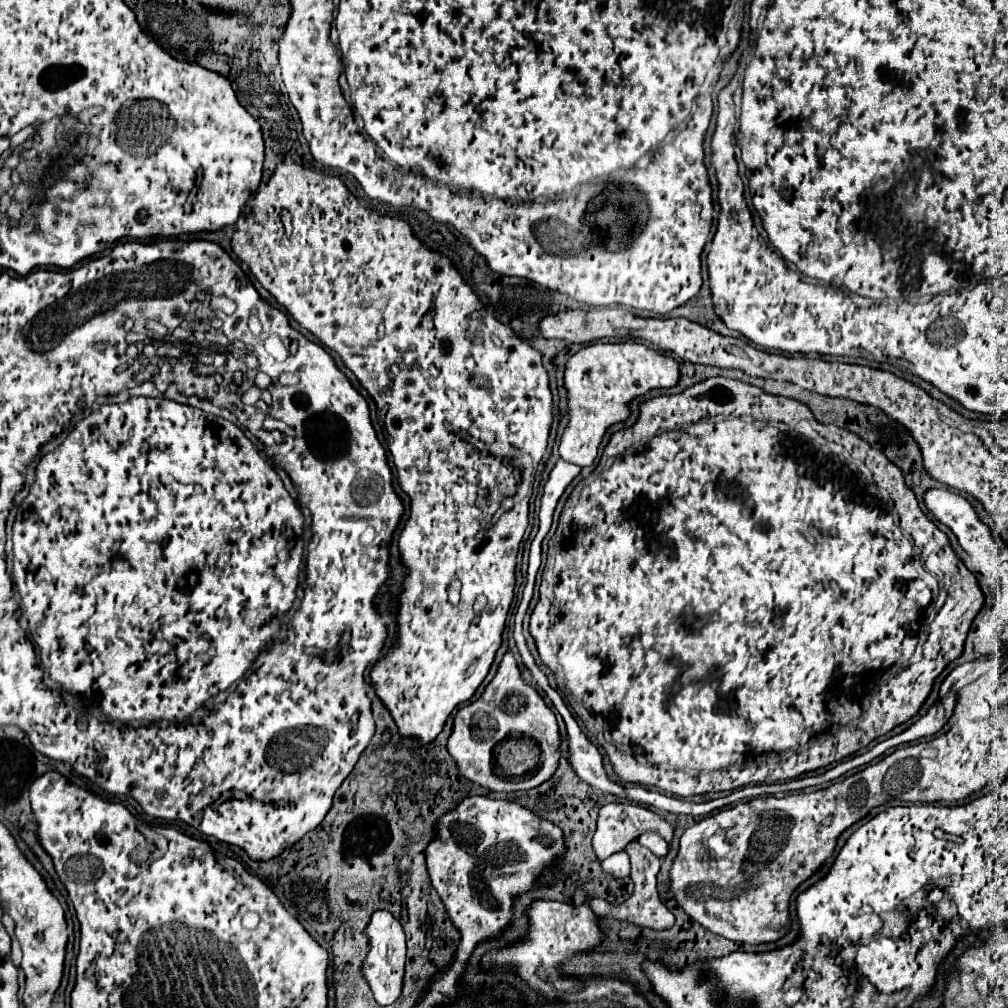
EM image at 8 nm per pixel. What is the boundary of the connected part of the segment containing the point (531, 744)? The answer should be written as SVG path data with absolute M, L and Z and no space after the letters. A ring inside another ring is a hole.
M511 651L501 659L493 681L477 701L461 707L453 717L453 733L447 751L455 759L463 777L489 791L523 791L547 781L559 761L559 727L553 711L541 695L521 679L521 671Z

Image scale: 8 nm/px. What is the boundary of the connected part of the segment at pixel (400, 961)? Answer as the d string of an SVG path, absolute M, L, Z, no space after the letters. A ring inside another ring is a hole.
M375 911L371 915L371 937L367 957L361 965L361 975L367 981L373 997L379 1005L391 1005L401 995L403 985L403 967L405 967L405 940L406 936L401 923L387 911Z

